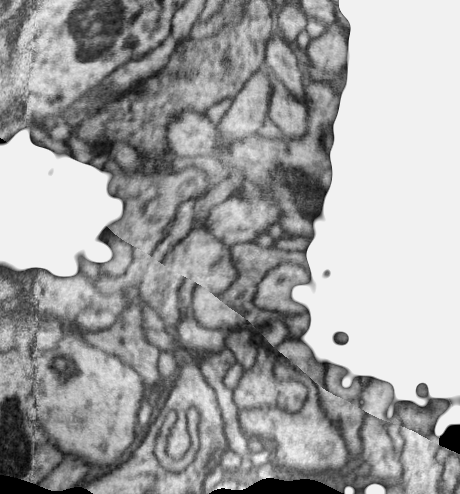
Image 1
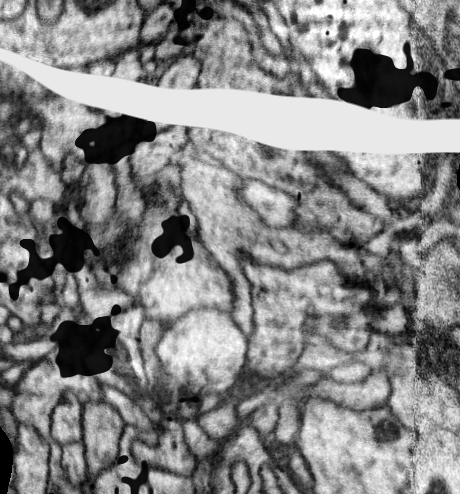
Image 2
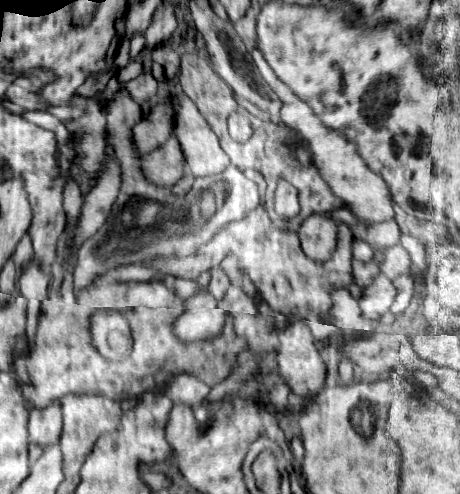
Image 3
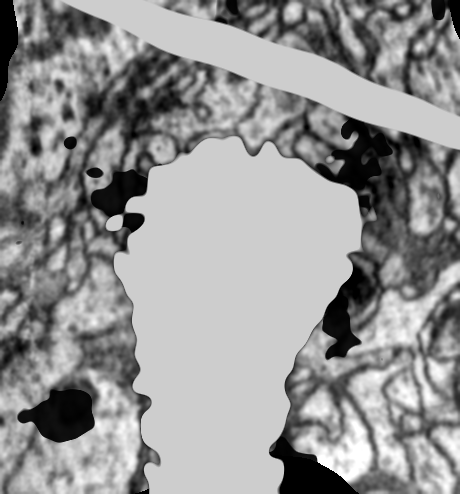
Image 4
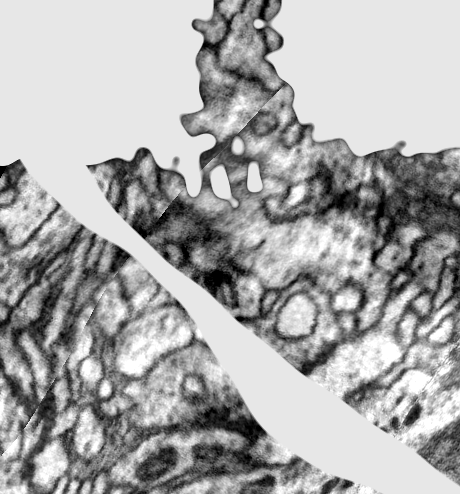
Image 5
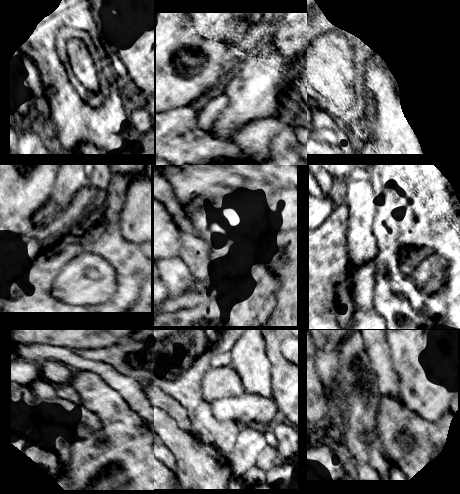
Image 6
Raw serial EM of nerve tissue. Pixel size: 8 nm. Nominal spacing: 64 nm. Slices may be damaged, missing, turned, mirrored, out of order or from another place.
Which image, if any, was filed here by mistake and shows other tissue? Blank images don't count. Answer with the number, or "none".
none

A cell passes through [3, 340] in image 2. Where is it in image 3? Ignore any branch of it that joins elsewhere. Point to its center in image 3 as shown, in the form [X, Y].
[5, 281]

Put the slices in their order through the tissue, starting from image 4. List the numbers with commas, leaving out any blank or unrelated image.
4, 5, 3, 6, 1, 2

